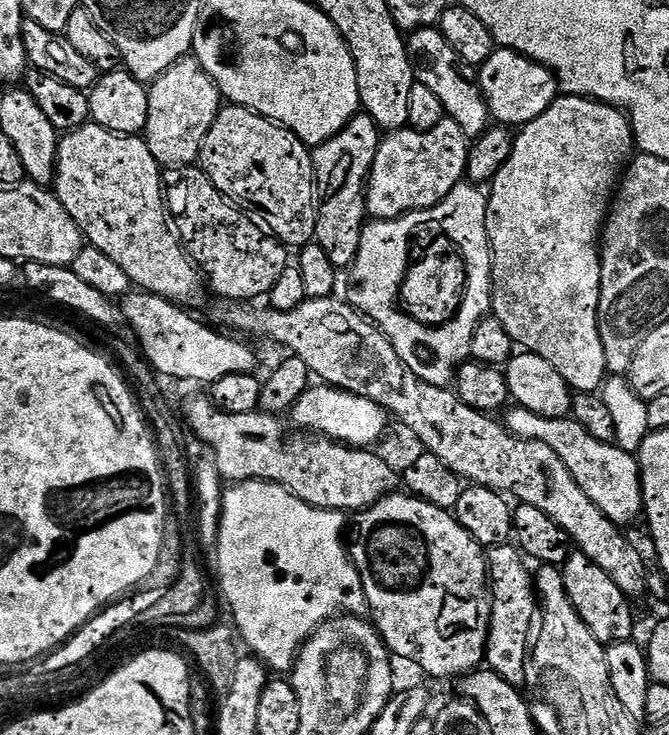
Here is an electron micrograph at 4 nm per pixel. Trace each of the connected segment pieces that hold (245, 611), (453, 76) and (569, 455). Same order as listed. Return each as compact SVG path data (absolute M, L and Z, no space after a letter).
M242 480L223 489L220 533L214 545L220 588L225 602L232 607L239 639L243 643L245 640L276 671L273 673L291 673L300 645L329 618L339 612L360 614L368 607L356 565L346 544L344 548L344 516L340 510L314 508L269 480Z
M424 26L420 28L413 36L407 37L406 43L408 51L412 58L416 79L422 86L436 95L442 106L447 119L458 122L462 130L470 138L479 138L489 130L488 122L489 101L486 99L486 92L479 88L470 77L467 76L464 59L446 42L446 38L441 34L439 27Z
M522 407L515 409L509 420L506 420L506 427L511 435L520 437L521 440L542 440L562 458L566 470L582 486L586 498L602 510L615 524L628 526L631 520L641 519L645 511L644 485L640 471L640 461L633 453L627 452L615 443L607 444L594 434L584 429L584 425L575 418L563 420L551 420L542 418L533 412L527 412Z

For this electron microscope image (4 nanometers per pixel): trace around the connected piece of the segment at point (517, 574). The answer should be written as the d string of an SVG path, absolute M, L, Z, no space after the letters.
M509 542L506 544L493 544L491 547L487 549L486 555L488 557L488 578L489 581L494 582L494 595L491 597L492 602L492 617L490 618L490 622L488 623L488 650L486 653L486 664L491 671L496 672L503 680L506 682L510 682L511 684L520 686L523 685L524 680L524 668L526 672L526 665L529 663L530 660L530 636L528 640L528 627L532 624L532 607L537 607L538 604L538 596L537 593L534 591L534 576L532 580L532 576L528 573L528 568L524 563L526 563L526 557L521 551L519 547L515 543Z

